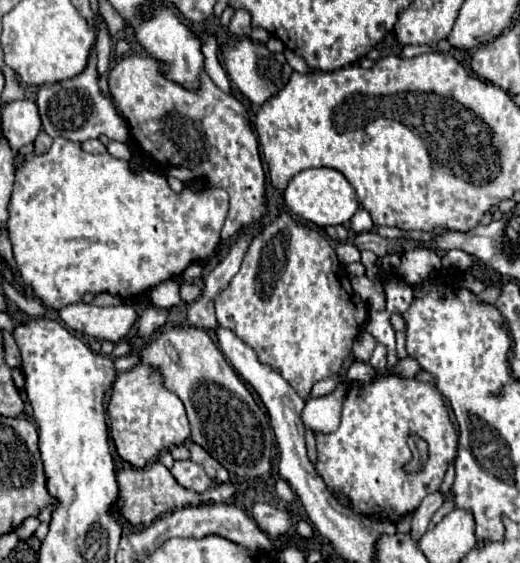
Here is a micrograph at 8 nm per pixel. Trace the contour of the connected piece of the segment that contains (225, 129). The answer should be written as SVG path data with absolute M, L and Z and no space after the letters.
M132 54L124 56L116 66L110 70L110 96L116 104L116 110L124 116L130 126L132 138L138 146L152 154L152 158L166 166L184 166L194 172L196 178L206 178L210 188L222 188L230 196L230 212L226 216L222 228L222 244L226 244L234 234L252 228L256 222L262 222L266 216L266 184L262 172L262 160L258 152L258 140L254 142L254 130L250 126L250 116L246 108L230 94L224 94L216 84L210 80L208 74L202 74L198 90L186 90L176 82L170 82L160 72L162 66L146 56L146 54Z

